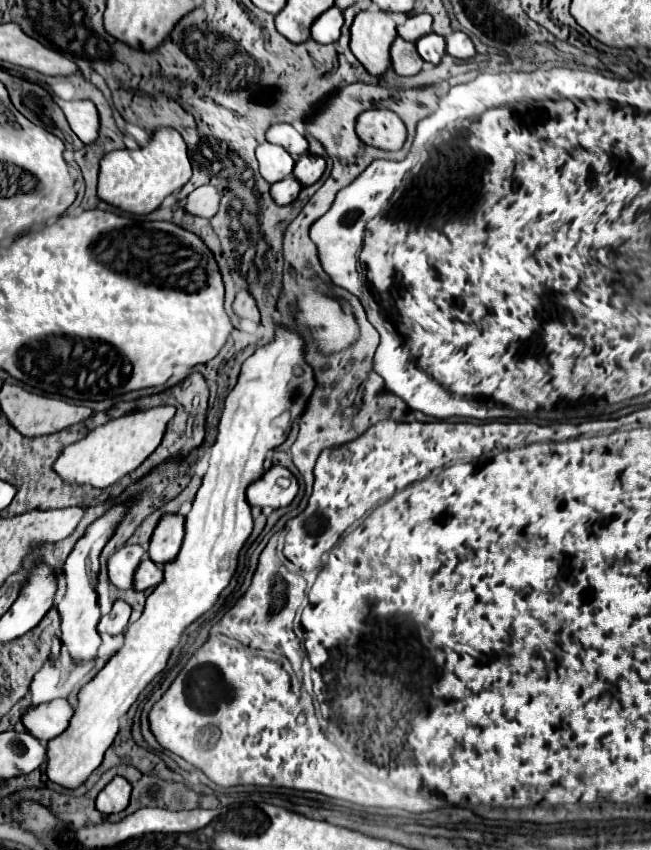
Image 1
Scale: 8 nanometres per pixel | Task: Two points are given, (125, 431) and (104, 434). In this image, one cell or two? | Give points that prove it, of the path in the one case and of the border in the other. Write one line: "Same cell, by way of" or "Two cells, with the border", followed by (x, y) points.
Same cell, by way of (114, 432)

